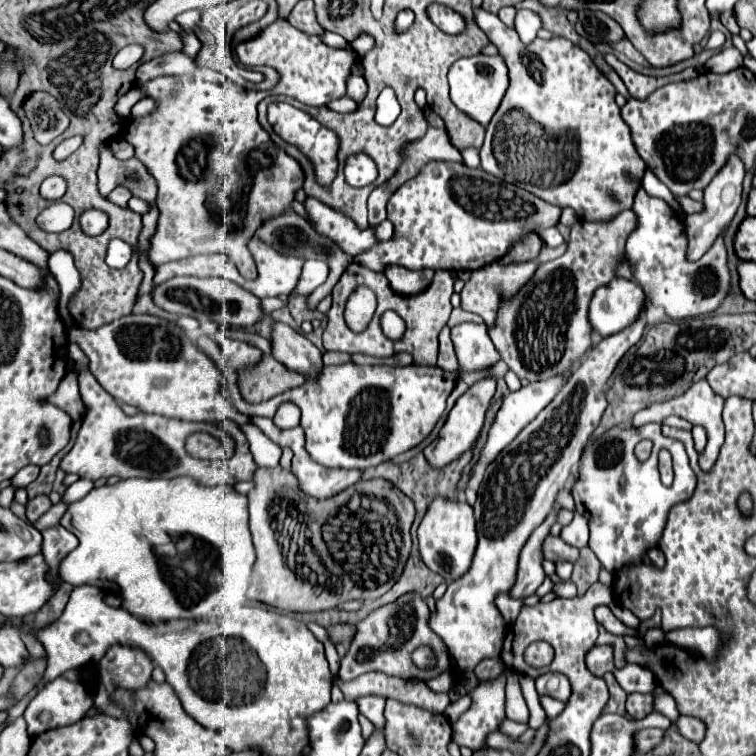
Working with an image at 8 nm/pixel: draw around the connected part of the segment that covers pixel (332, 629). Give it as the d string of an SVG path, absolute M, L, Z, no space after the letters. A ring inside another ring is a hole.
M334 623L334 625L328 627L328 639L330 639L334 645L344 643L344 645L348 647L348 645L352 643L354 635L356 635L356 627L352 627L352 625L348 625L348 623Z

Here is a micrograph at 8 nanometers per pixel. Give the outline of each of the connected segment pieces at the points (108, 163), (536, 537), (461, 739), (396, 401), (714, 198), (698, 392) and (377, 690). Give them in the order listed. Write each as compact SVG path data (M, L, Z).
M110 147L100 149L100 175L98 175L98 187L104 197L116 187L116 185L126 185L132 195L138 195L144 201L154 201L156 199L156 179L148 173L148 169L132 157L130 161L118 161L112 159Z
M554 509L544 519L544 523L534 529L530 539L526 541L526 545L524 545L524 549L520 553L518 579L516 579L516 585L510 591L512 597L528 597L528 595L532 595L542 585L542 581L546 579L546 573L542 569L542 561L544 561L542 545L544 545L544 539L550 535L550 527L556 523L556 515L558 515L558 509Z
M504 675L496 681L478 683L472 691L472 705L460 719L452 725L452 739L458 745L466 745L472 751L486 747L486 737L494 731L500 731L502 721L506 719L506 679Z
M202 335L196 345L210 355L222 371L232 393L232 403L244 415L272 417L284 401L292 401L302 409L302 427L306 431L306 451L310 457L326 467L366 469L416 447L424 441L446 409L446 399L460 379L460 371L448 375L440 367L362 367L354 363L324 367L316 383L284 391L270 401L246 403L240 395L240 375L256 365L256 347L244 341L226 339L226 347L214 337Z
M728 159L728 167L724 167L724 171L720 171L720 175L716 175L716 179L712 179L712 183L704 189L704 211L702 213L694 213L686 217L686 231L690 237L688 243L688 259L696 261L700 259L700 255L704 255L704 251L714 243L716 235L722 231L722 227L726 223L732 221L738 205L740 205L740 195L742 195L742 181L744 181L744 165L740 163L740 159Z
M702 379L702 381L694 383L684 395L680 395L680 397L676 397L676 399L670 399L670 401L664 401L664 403L652 403L652 405L640 409L640 411L634 415L634 419L632 419L632 427L642 427L642 425L646 425L646 423L662 423L662 421L664 421L666 417L670 417L670 415L682 417L682 419L686 419L686 421L692 423L692 425L704 427L704 429L706 429L707 444L704 451L699 454L699 465L702 469L708 471L708 469L714 465L714 461L716 461L716 457L718 457L718 451L720 451L720 447L722 447L724 443L722 405L724 405L724 399L722 399L718 393L714 393L714 389L708 385L706 379Z
M366 673L360 675L360 679L352 679L348 683L338 679L336 683L344 693L344 699L378 695L384 699L396 699L400 703L410 703L432 713L444 713L444 709L450 705L448 693L436 693L424 681L408 681L386 673Z

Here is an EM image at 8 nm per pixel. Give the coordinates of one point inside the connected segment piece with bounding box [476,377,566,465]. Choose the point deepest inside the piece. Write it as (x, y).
(519, 408)

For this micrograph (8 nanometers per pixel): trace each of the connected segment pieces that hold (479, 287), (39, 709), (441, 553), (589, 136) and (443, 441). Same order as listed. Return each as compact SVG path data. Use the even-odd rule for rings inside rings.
M524 261L524 263L508 263L508 265L500 265L500 263L490 263L476 271L472 271L472 277L466 281L464 289L460 291L462 297L462 309L464 311L472 311L478 313L488 327L496 325L496 317L500 311L502 301L512 299L536 273L538 269L538 261Z
M56 677L54 681L50 681L48 685L44 685L38 695L28 703L26 711L24 711L24 719L28 723L28 735L30 737L36 737L44 731L50 731L50 729L60 729L60 727L68 727L68 725L74 725L78 723L80 719L86 717L86 713L94 707L94 701L92 701L92 695L84 689L82 683L72 683L64 677ZM44 712L44 720L41 721L40 713Z
M434 499L432 505L428 507L420 527L418 527L418 541L420 541L422 561L434 573L442 575L446 579L446 583L456 581L458 577L468 573L472 559L474 559L476 545L478 545L472 507L468 503L460 503L460 501Z
M482 7L474 9L474 21L500 49L510 71L510 87L504 95L504 103L500 103L486 129L486 139L480 149L480 167L552 205L572 207L584 221L606 223L618 213L632 209L632 199L638 189L636 179L642 179L646 163L638 155L630 137L630 127L614 101L614 85L598 71L588 53L564 37L552 37L548 41L534 39L524 47L514 29L506 27L496 15Z
M482 379L480 383L472 385L472 387L456 401L456 405L454 405L454 409L450 411L446 423L442 425L436 441L432 441L432 443L424 449L424 457L426 457L426 461L428 461L432 467L436 467L436 469L446 467L448 463L460 459L460 457L474 445L474 441L478 439L480 429L482 429L482 425L484 425L484 413L486 413L488 405L490 405L490 399L492 399L494 391L496 391L496 379Z

